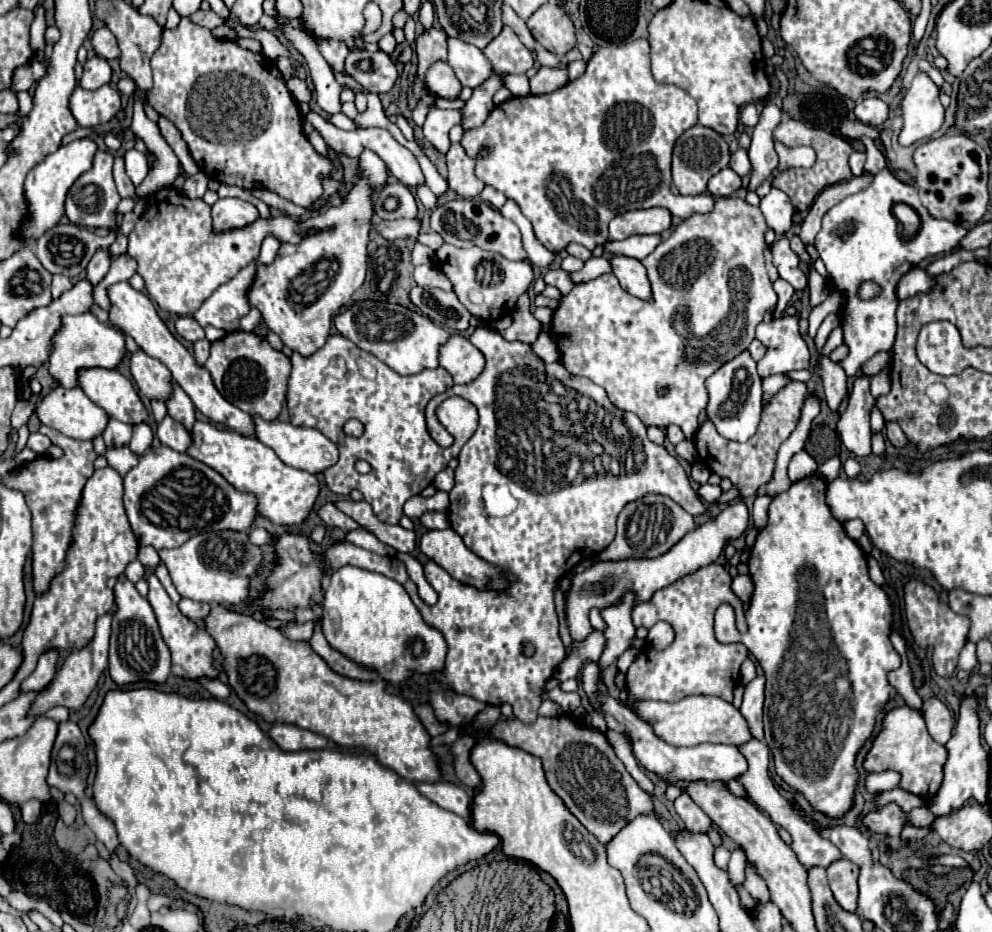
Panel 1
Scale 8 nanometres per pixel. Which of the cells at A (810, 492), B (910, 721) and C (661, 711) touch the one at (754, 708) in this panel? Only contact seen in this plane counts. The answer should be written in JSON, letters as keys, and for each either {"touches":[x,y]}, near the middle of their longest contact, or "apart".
{"A":{"touches":[763,706]},"B":"apart","C":{"touches":[747,722]}}

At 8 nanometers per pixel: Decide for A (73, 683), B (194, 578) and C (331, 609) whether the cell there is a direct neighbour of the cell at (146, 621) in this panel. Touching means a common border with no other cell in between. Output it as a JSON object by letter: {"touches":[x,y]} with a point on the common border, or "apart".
{"A":{"touches":[109,642]},"B":"apart","C":"apart"}

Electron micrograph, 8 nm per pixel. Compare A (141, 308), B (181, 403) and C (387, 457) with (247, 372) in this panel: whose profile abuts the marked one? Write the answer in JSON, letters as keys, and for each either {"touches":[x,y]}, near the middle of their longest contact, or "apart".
{"A":{"touches":[222,395]},"B":"apart","C":{"touches":[288,379]}}

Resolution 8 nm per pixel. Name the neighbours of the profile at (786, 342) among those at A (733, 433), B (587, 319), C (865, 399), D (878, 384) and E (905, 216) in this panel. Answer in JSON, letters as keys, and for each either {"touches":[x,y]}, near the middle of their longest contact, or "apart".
{"A":{"touches":[757,370]},"B":{"touches":[755,329]},"C":"apart","D":"apart","E":"apart"}

